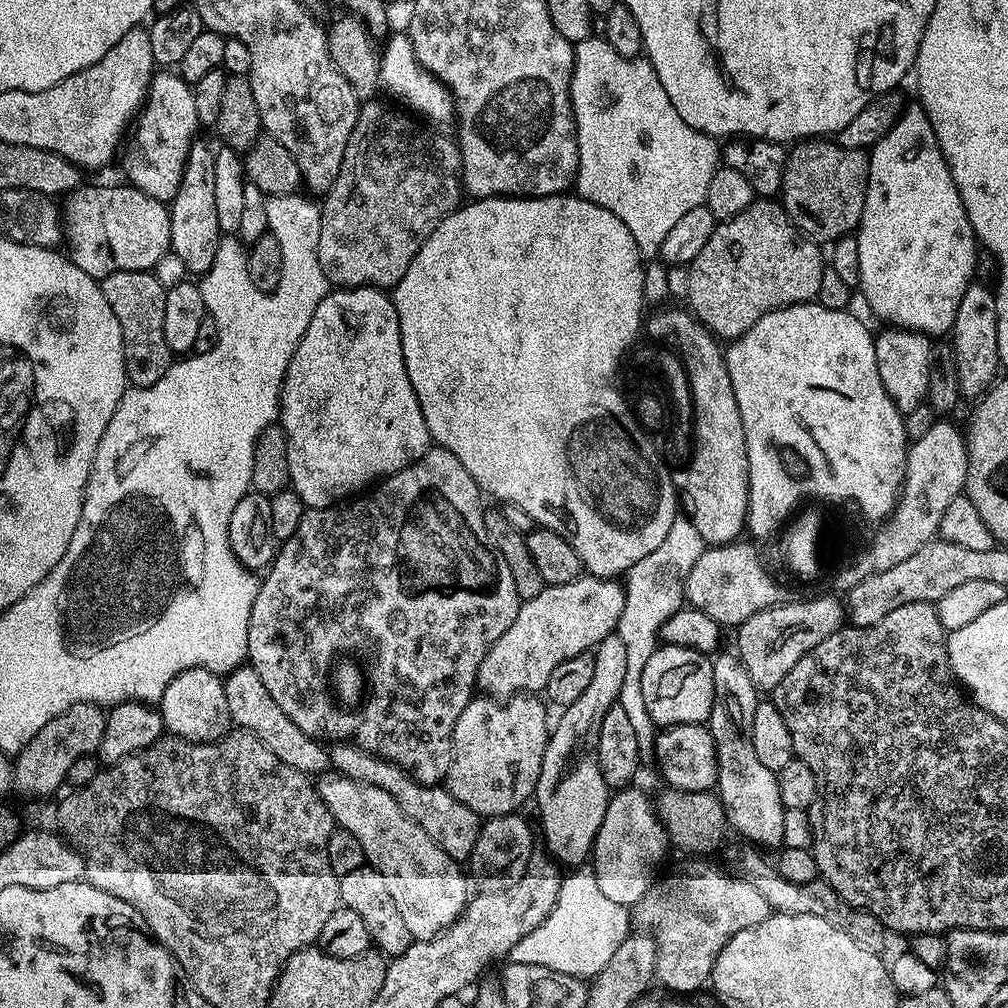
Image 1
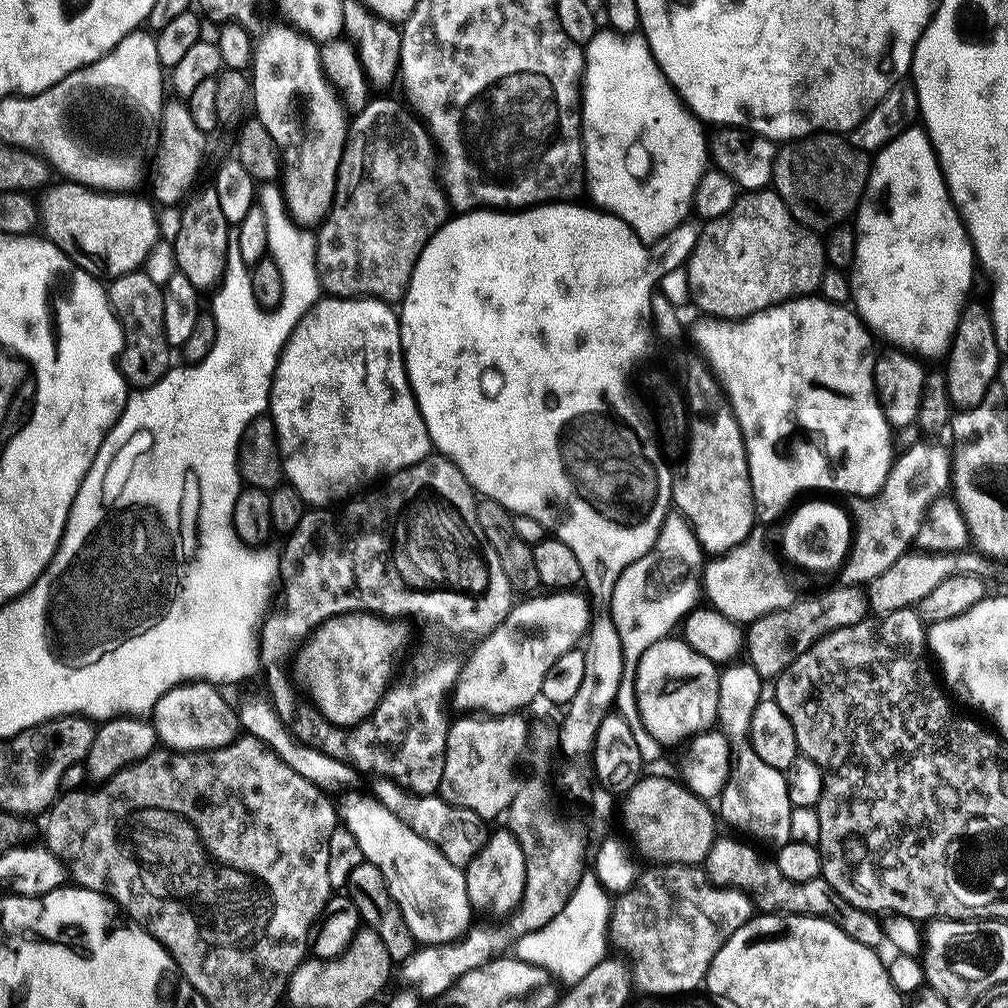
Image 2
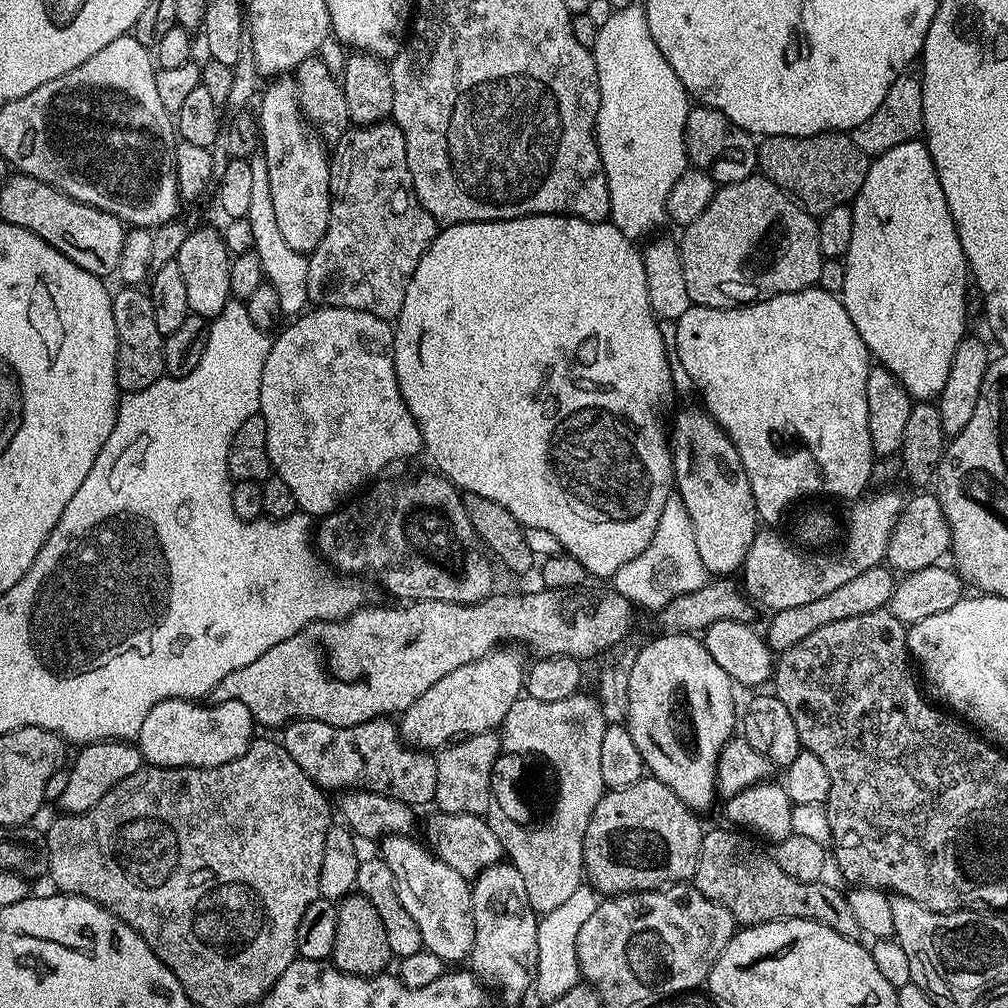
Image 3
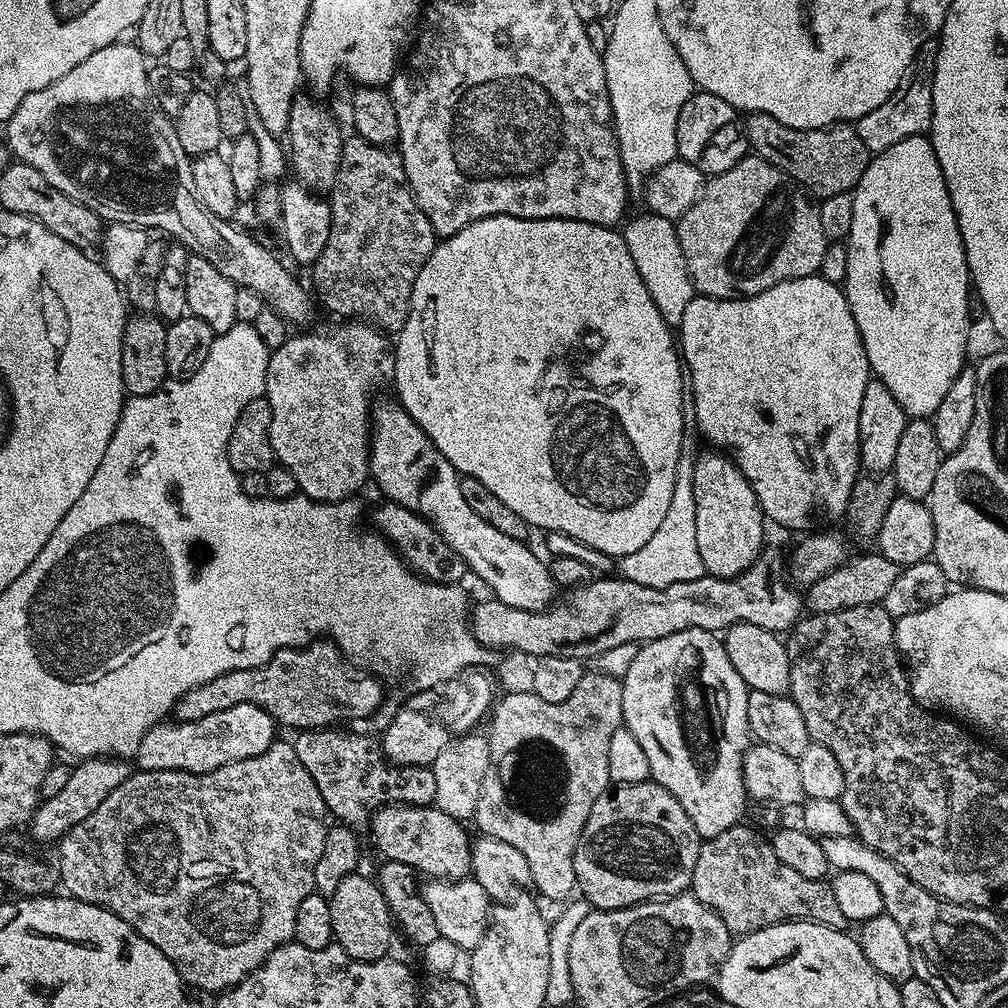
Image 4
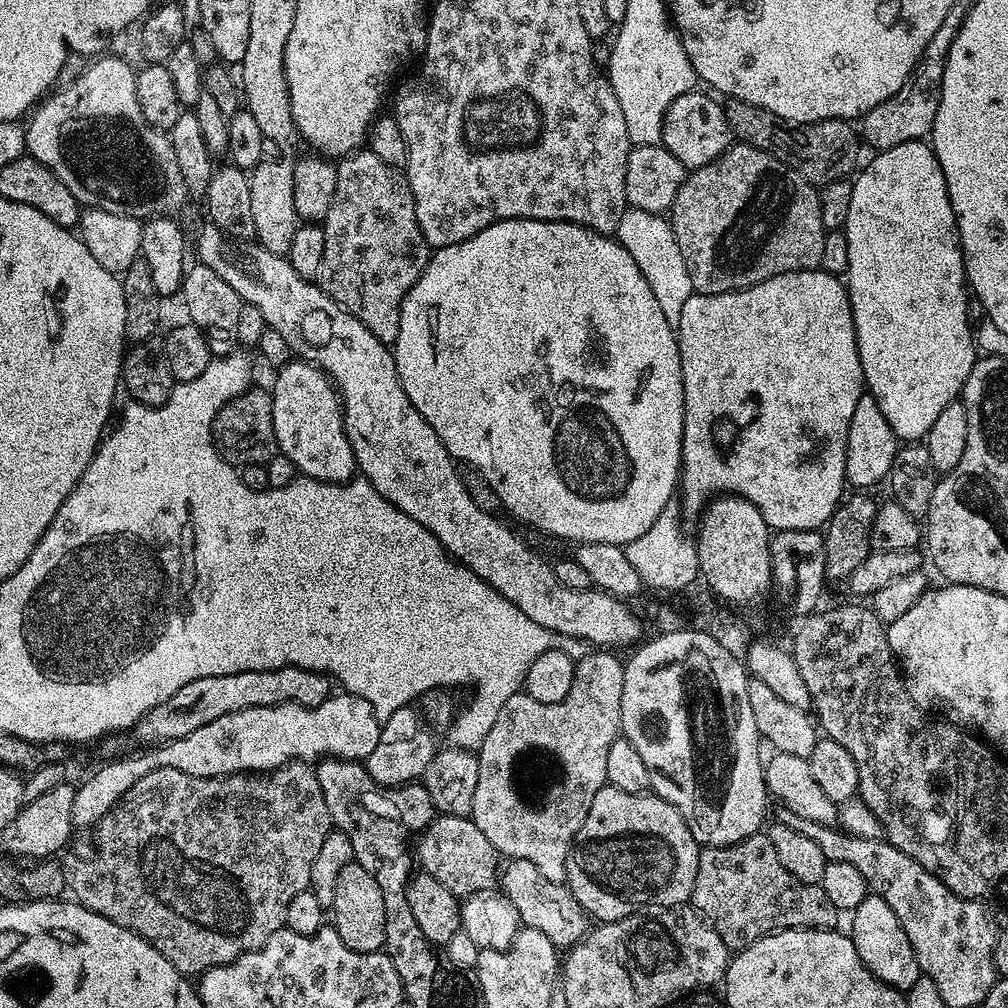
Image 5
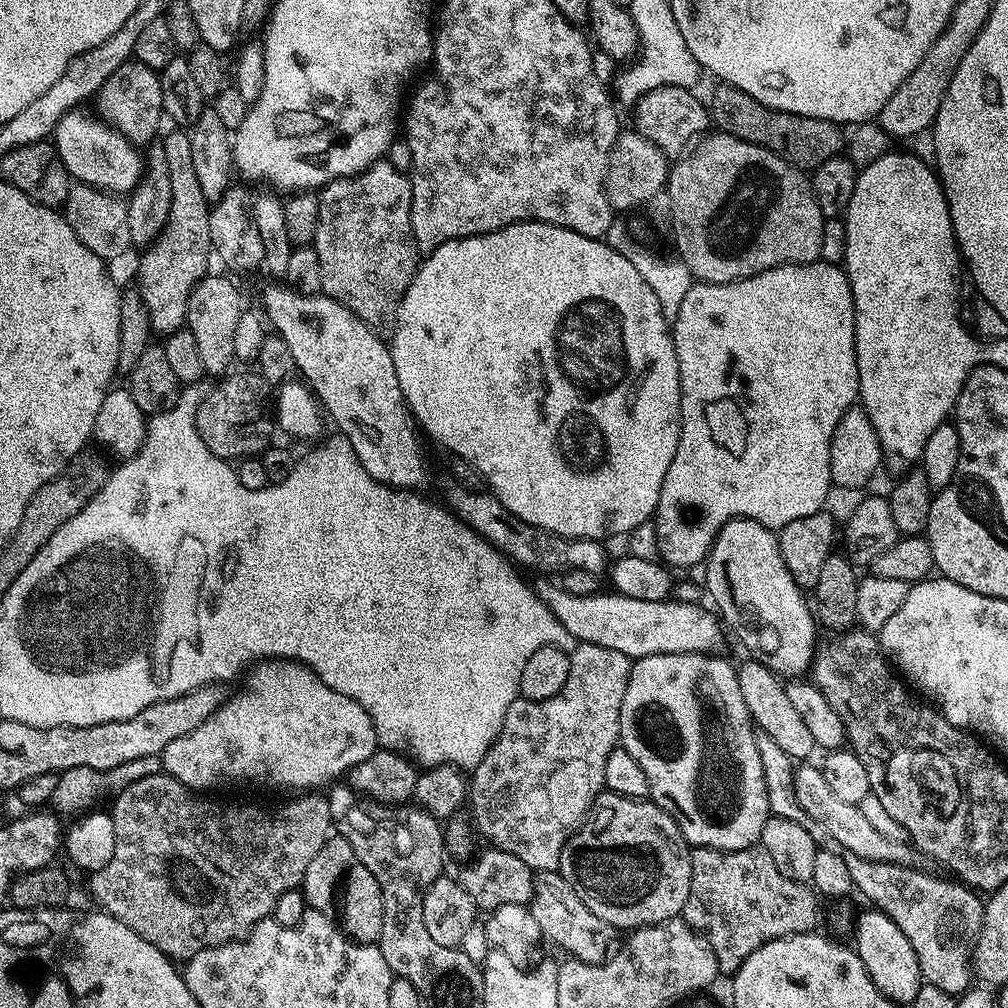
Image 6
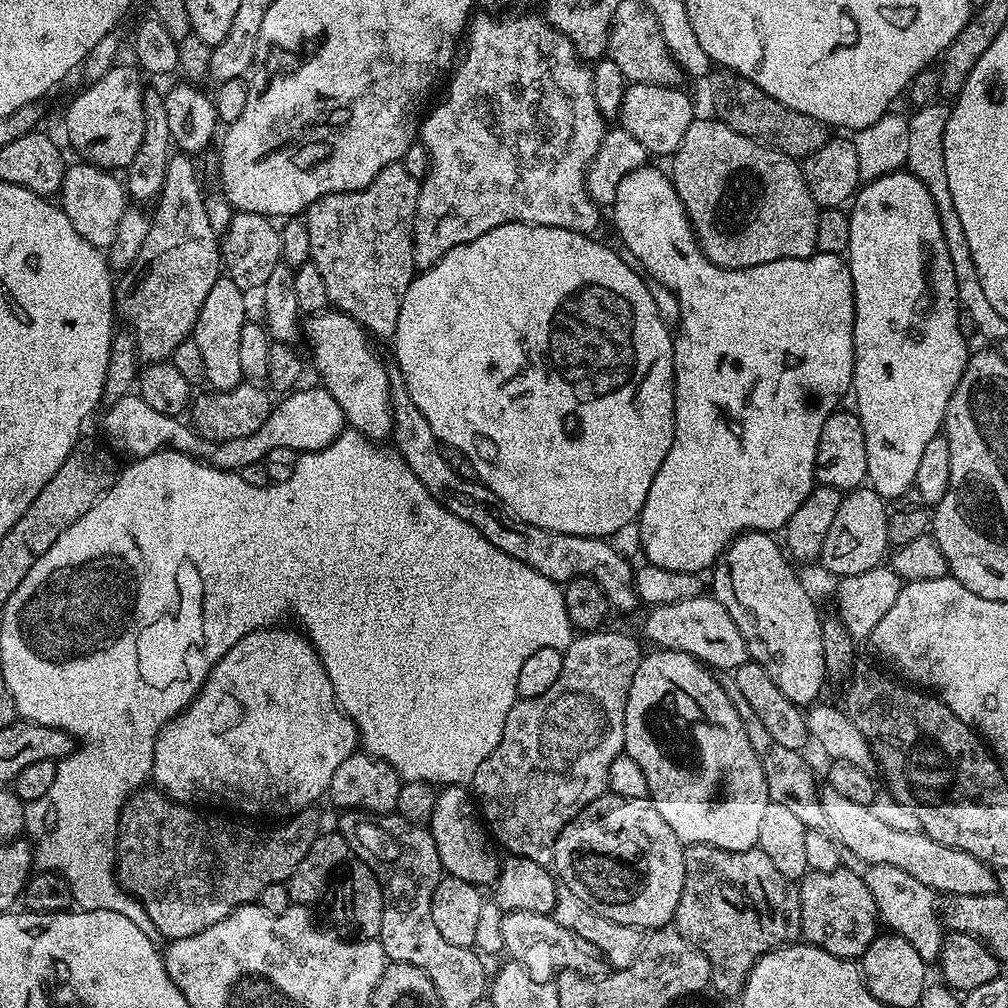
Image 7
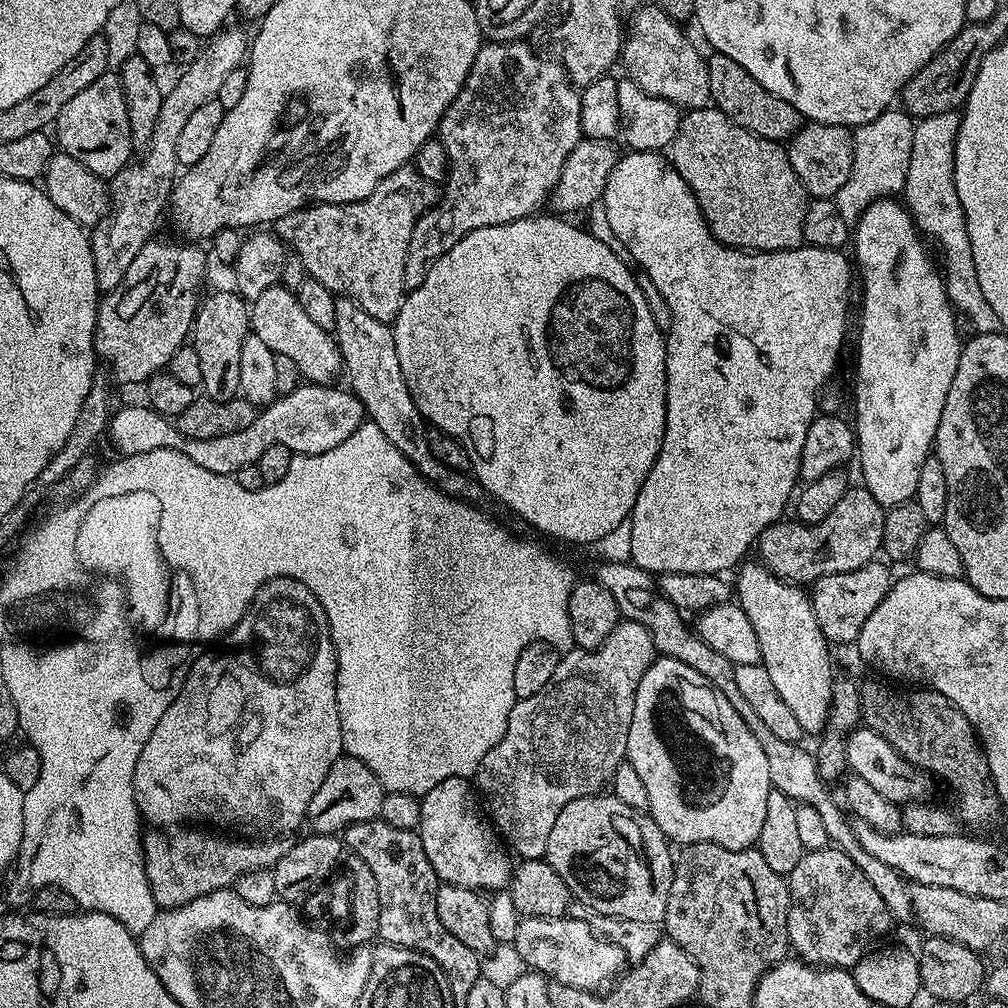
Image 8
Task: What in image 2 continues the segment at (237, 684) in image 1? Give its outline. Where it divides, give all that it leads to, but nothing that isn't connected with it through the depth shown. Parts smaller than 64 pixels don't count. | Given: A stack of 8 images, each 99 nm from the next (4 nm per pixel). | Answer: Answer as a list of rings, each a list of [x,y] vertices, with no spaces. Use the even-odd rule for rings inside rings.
[[[267,699],[264,700],[252,700],[249,704],[238,708],[240,727],[247,735],[258,738],[268,748],[274,749],[278,756],[290,766],[290,770],[302,774],[302,778],[306,778],[306,782],[318,786],[326,793],[352,794],[359,789],[356,787],[362,780],[361,773],[357,772],[351,764],[338,762],[338,758],[330,758],[330,754],[326,754],[322,750],[299,743],[290,731],[289,725],[280,721],[280,715],[277,714],[275,707]]]

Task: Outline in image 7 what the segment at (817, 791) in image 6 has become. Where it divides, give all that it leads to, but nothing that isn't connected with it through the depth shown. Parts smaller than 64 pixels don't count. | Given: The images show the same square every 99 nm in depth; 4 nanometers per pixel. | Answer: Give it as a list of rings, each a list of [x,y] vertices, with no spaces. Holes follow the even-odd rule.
[[[827,783],[819,789],[819,793],[827,831],[843,851],[854,854],[862,862],[898,866],[898,870],[918,878],[922,886],[930,886],[937,894],[990,896],[997,891],[997,873],[972,854],[942,846],[942,842],[934,842],[934,838],[925,832],[894,830],[878,818],[872,807],[848,801],[844,795],[838,794],[838,790],[834,790],[834,786]]]

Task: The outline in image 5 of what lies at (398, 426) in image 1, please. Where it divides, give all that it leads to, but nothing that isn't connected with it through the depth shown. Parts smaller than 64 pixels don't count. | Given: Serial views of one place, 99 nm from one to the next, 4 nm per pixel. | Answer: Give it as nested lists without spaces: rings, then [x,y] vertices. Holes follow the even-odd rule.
[[[299,358],[289,360],[277,372],[270,391],[279,455],[290,458],[297,473],[309,480],[340,482],[351,477],[357,471],[356,459],[344,433],[340,393],[332,381],[320,368]]]

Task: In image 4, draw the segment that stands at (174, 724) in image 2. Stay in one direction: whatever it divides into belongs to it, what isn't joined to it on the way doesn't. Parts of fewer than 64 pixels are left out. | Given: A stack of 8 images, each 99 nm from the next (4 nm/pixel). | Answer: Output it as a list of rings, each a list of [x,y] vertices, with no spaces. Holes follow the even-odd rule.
[[[239,704],[225,712],[210,714],[206,718],[196,720],[193,724],[180,724],[176,729],[161,727],[159,731],[149,731],[146,740],[150,745],[160,740],[161,768],[195,769],[197,766],[216,768],[223,760],[239,760],[242,755],[240,749],[240,728],[246,735],[252,736],[256,752],[266,750],[277,739],[278,725],[266,710],[253,704]],[[161,731],[161,732],[160,732]],[[160,732],[160,736],[159,733]]]

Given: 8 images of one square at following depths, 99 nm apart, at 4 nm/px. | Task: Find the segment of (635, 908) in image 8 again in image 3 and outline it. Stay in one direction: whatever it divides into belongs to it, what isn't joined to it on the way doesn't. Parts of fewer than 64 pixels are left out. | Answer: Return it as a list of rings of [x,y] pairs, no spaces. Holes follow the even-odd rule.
[[[645,778],[638,782],[634,782],[634,786],[614,788],[605,791],[604,797],[600,799],[598,806],[594,810],[594,814],[590,818],[590,826],[586,826],[586,838],[584,839],[584,867],[586,869],[587,879],[604,894],[654,892],[674,884],[691,881],[696,875],[698,854],[700,853],[700,847],[704,841],[705,833],[705,829],[703,827],[700,828],[700,820],[696,816],[699,815],[697,815],[693,809],[686,807],[682,802],[682,798],[678,798],[678,794],[674,794],[674,790],[670,790],[670,786],[666,786],[660,780],[655,778]]]

